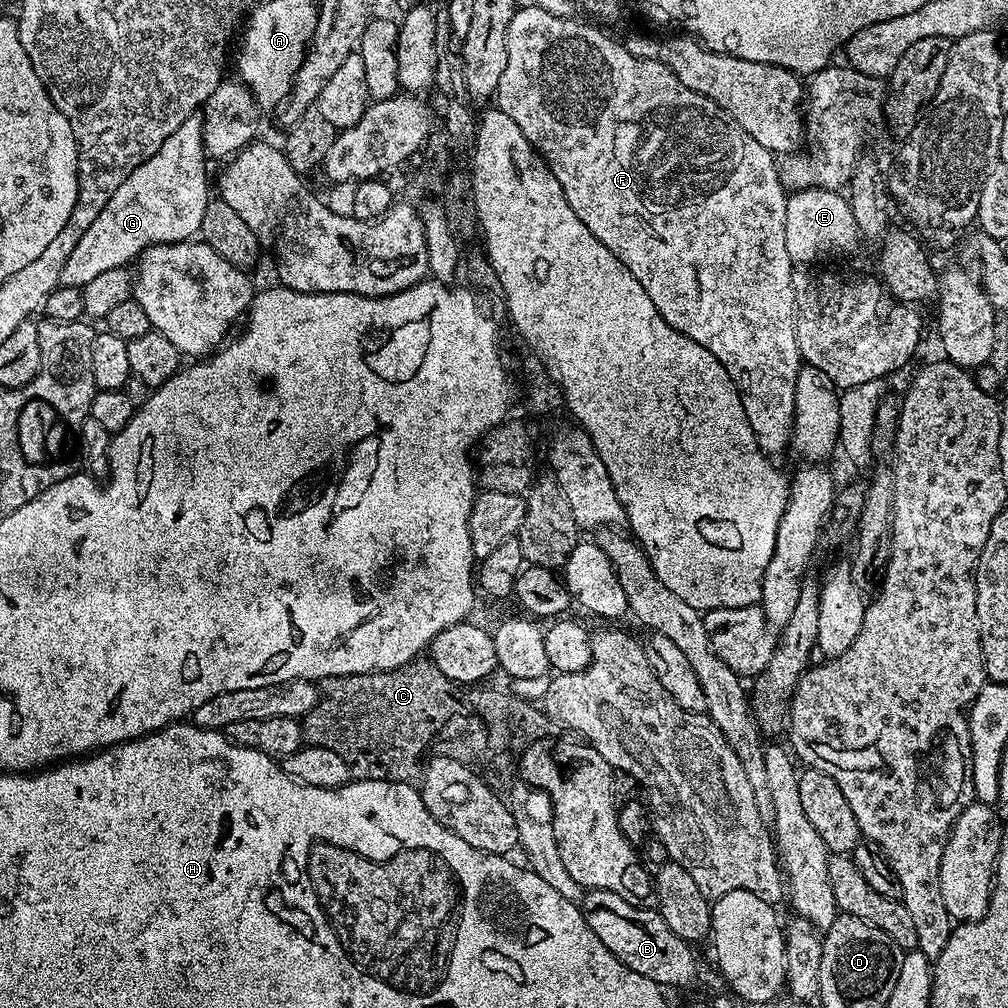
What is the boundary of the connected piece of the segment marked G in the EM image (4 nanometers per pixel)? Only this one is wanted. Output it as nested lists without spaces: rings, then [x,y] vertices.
[[[197,114],[186,118],[162,146],[118,190],[110,202],[102,206],[102,214],[82,242],[74,246],[73,253],[62,268],[61,284],[82,288],[86,282],[99,278],[106,270],[131,265],[143,252],[155,244],[177,244],[200,236],[202,214],[210,199],[208,193],[208,168],[204,165],[204,118]]]

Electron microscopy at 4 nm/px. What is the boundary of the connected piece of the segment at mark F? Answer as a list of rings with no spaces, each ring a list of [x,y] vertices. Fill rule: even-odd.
[[[535,6],[517,7],[516,14],[510,22],[510,30],[506,34],[506,70],[502,70],[502,82],[498,82],[496,87],[495,107],[500,108],[502,114],[509,116],[518,126],[518,130],[522,130],[522,134],[526,134],[526,138],[533,148],[540,153],[540,157],[548,164],[548,169],[552,171],[554,178],[558,178],[558,182],[562,186],[562,194],[566,194],[566,202],[570,202],[570,210],[574,210],[574,214],[578,214],[578,218],[582,218],[582,222],[586,222],[586,230],[590,230],[590,234],[594,234],[594,238],[598,238],[598,242],[602,242],[602,246],[606,246],[610,250],[610,254],[614,254],[614,258],[618,258],[618,262],[622,262],[626,266],[626,270],[630,270],[630,274],[634,274],[634,278],[638,278],[638,282],[642,282],[642,290],[646,290],[646,294],[650,294],[650,302],[654,302],[654,306],[658,306],[658,314],[662,314],[662,318],[666,318],[666,322],[671,328],[678,330],[686,338],[696,342],[698,346],[704,346],[710,354],[714,354],[714,358],[718,358],[718,362],[722,362],[722,366],[726,366],[726,374],[730,374],[737,390],[740,391],[742,406],[746,410],[750,430],[756,436],[760,451],[769,457],[776,458],[776,455],[783,448],[789,447],[792,438],[792,419],[796,416],[794,414],[794,386],[798,382],[798,374],[802,367],[798,342],[796,341],[796,291],[792,285],[794,263],[786,250],[786,210],[789,193],[780,181],[777,157],[770,150],[766,150],[766,146],[762,146],[762,142],[754,142],[754,138],[750,138],[750,134],[746,134],[746,130],[742,130],[742,126],[738,126],[738,122],[734,122],[734,118],[730,118],[718,105],[710,102],[710,98],[690,90],[690,86],[682,86],[682,82],[678,82],[678,78],[674,78],[674,70],[670,70],[663,62],[638,58],[626,51],[623,43],[618,40],[617,42],[611,40],[604,33],[607,31],[601,30],[591,23],[585,23],[579,24],[576,18],[546,14],[546,10]]]

